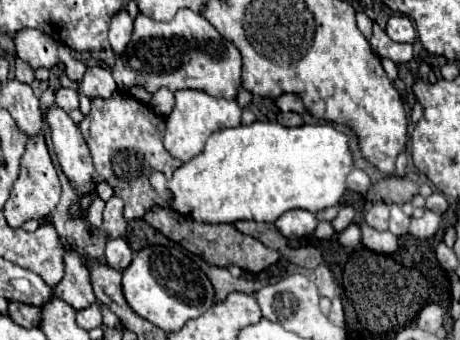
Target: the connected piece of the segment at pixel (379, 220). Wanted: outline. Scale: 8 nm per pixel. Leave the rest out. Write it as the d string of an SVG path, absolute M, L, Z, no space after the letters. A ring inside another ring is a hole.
M385 202L373 204L365 214L365 222L375 230L387 230L387 220L389 220L389 206Z

